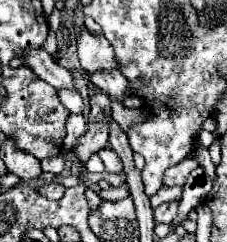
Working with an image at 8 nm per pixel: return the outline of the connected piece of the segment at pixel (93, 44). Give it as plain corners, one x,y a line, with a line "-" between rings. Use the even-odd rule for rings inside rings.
85,28
79,32
79,38
77,38
77,54
79,54
81,66
87,72
103,72
109,68
119,70
115,52
107,42
107,38
89,34

